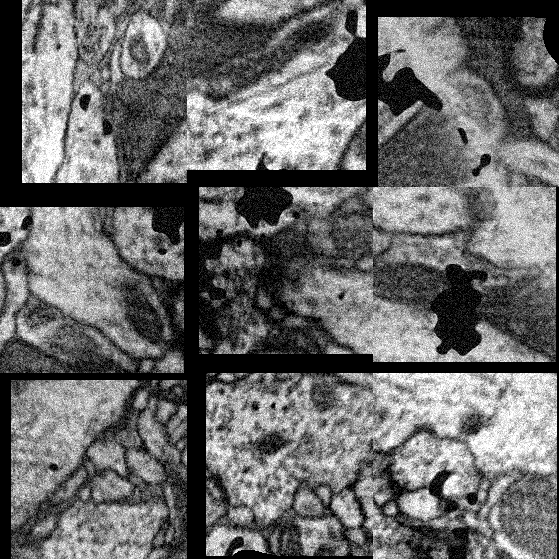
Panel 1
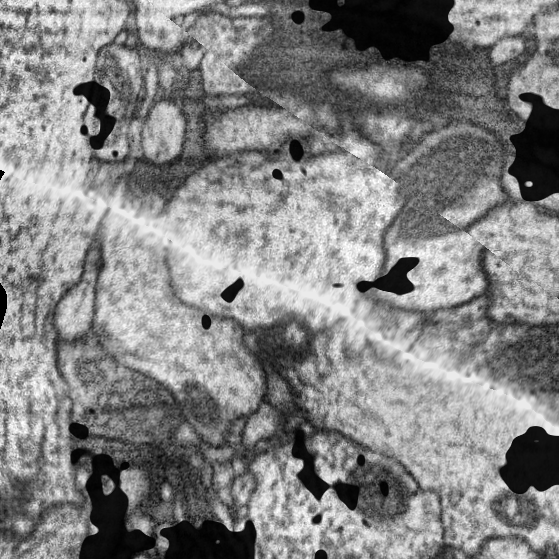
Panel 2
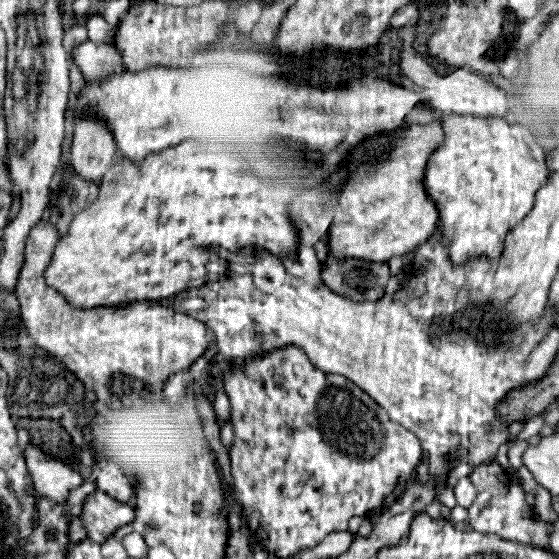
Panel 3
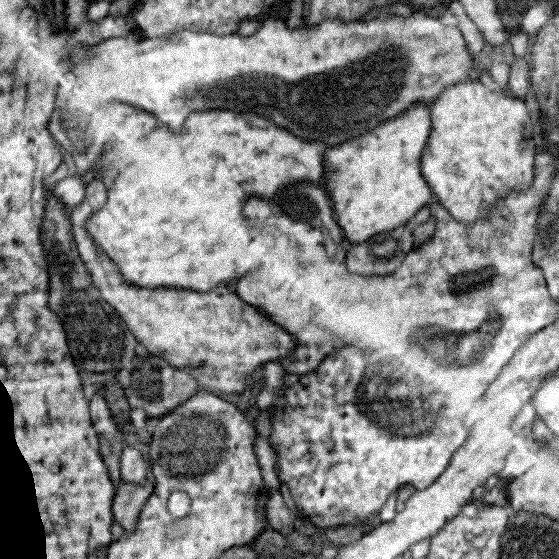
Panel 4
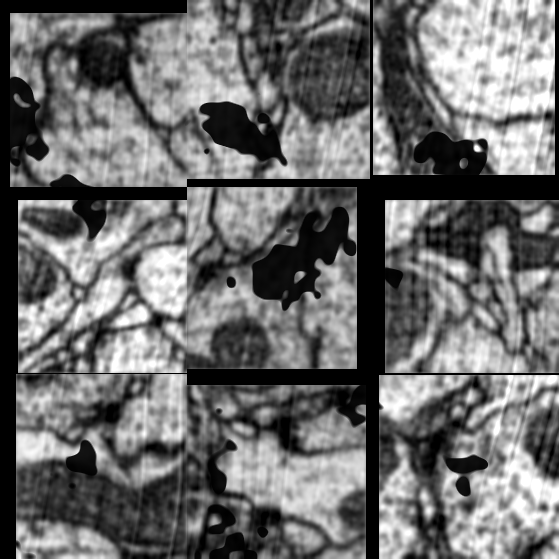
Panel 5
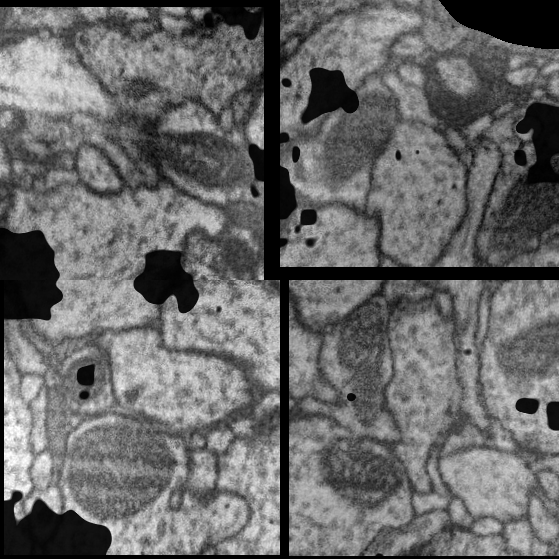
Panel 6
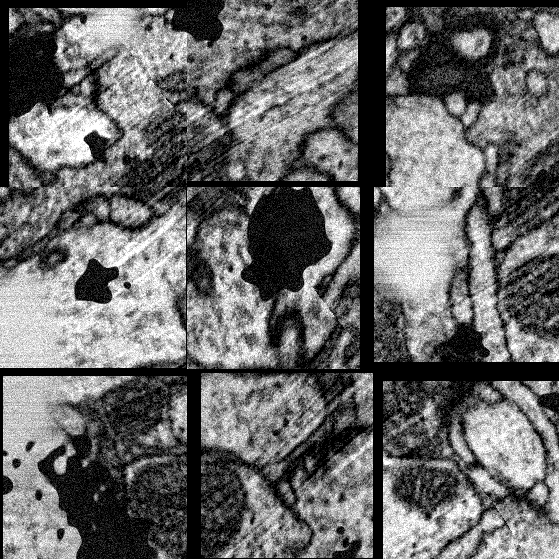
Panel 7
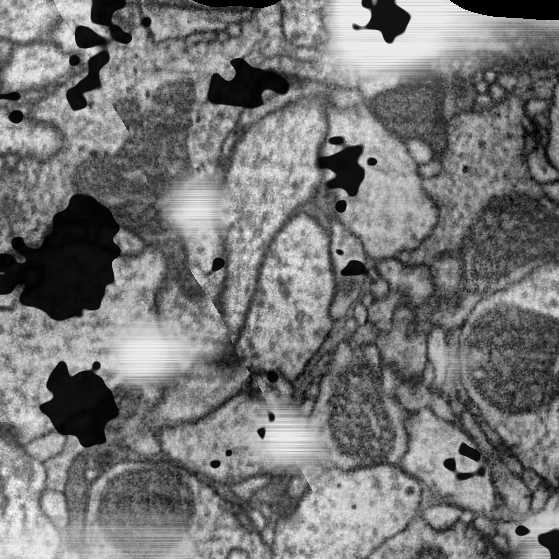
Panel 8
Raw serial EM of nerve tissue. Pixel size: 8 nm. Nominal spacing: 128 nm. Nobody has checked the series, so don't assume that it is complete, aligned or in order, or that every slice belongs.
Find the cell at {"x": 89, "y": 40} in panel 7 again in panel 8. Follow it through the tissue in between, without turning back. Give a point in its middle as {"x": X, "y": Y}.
{"x": 33, "y": 66}

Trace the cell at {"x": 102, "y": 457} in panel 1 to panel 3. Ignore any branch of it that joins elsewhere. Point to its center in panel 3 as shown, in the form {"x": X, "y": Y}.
{"x": 51, "y": 477}

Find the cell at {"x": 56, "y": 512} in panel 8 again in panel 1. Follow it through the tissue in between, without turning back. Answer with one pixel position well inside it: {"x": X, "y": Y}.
{"x": 143, "y": 464}

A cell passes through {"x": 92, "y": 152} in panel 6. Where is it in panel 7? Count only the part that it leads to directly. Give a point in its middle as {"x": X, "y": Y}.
{"x": 123, "y": 210}

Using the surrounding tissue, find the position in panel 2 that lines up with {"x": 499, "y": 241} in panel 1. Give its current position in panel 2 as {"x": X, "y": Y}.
{"x": 524, "y": 302}

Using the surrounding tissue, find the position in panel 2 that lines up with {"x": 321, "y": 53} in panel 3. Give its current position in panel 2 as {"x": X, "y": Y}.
{"x": 396, "y": 67}

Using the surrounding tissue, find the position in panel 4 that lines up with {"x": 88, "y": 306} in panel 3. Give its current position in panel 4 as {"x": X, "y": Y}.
{"x": 151, "y": 267}

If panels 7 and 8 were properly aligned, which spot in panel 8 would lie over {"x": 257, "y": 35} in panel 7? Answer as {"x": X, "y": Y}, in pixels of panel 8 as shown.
{"x": 267, "y": 57}

